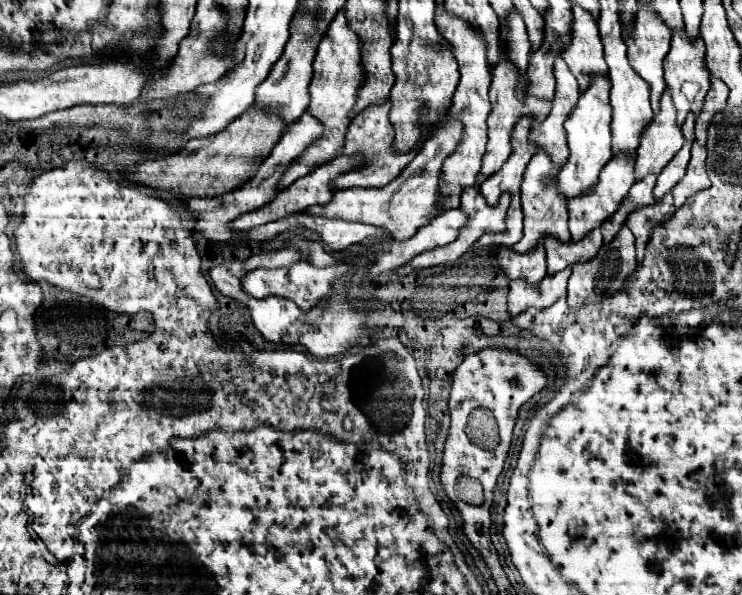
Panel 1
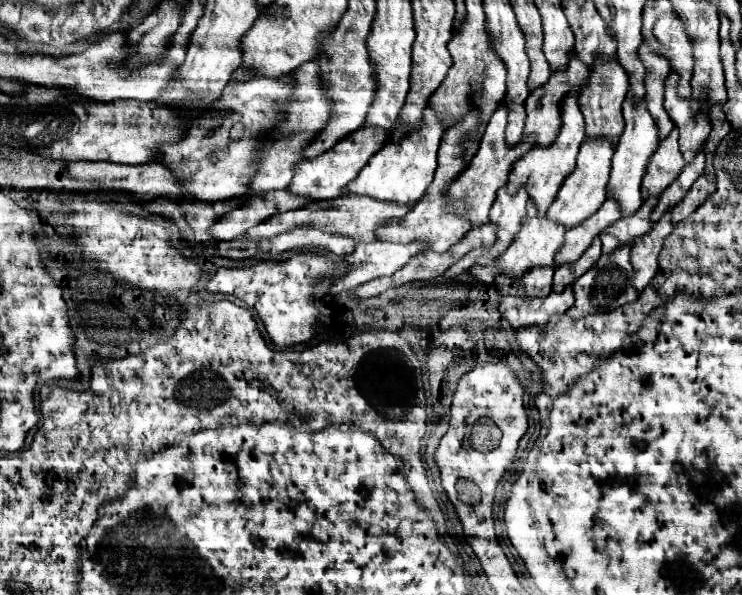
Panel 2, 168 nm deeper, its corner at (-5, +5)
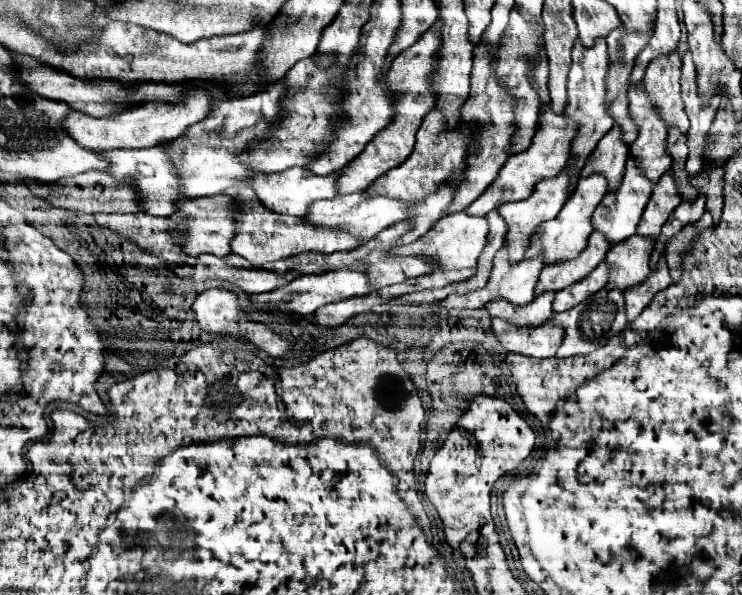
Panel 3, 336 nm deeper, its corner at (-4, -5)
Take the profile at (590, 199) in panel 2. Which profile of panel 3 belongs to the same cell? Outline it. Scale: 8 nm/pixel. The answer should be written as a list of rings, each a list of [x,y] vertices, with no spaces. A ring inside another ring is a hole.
[[[601,174],[579,176],[577,186],[575,186],[573,194],[569,196],[569,200],[565,202],[565,206],[561,208],[559,216],[553,218],[553,220],[543,222],[543,226],[539,226],[539,230],[531,236],[531,246],[529,246],[527,254],[525,254],[525,258],[533,258],[537,254],[543,254],[545,256],[545,264],[575,258],[587,246],[587,238],[593,232],[591,214],[593,214],[595,206],[601,202],[605,192],[607,192],[607,178],[603,178]]]

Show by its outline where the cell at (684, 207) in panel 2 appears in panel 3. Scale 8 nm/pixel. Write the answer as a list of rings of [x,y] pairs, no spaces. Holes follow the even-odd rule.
[[[705,210],[703,216],[693,222],[693,224],[687,224],[683,226],[683,230],[679,234],[675,234],[675,238],[669,238],[667,240],[667,246],[665,246],[665,258],[667,258],[667,266],[673,274],[679,274],[681,270],[681,254],[687,250],[689,242],[707,226],[713,226],[713,218],[711,218],[711,212]]]

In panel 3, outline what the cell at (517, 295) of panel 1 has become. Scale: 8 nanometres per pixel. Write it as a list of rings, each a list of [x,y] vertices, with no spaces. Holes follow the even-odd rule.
[[[493,318],[491,330],[507,352],[525,354],[533,358],[555,356],[563,342],[563,328],[555,324],[555,318],[547,320],[543,326],[523,326],[523,330],[511,326],[509,322],[503,322],[501,318]]]

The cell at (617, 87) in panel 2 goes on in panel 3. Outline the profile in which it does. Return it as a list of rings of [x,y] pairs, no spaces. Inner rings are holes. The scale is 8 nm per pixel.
[[[613,126],[589,154],[581,174],[603,174],[609,180],[609,190],[615,190],[623,178],[623,166],[627,160],[629,148],[623,142],[623,132],[619,126]]]

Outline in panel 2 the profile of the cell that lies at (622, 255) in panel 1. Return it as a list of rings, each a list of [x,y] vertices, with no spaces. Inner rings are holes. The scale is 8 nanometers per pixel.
[[[630,246],[628,248],[618,248],[616,252],[608,256],[600,256],[600,260],[590,268],[576,284],[572,286],[574,292],[574,306],[566,312],[572,320],[578,320],[582,316],[590,314],[602,314],[602,312],[612,312],[614,308],[620,308],[622,304],[634,302],[638,296],[632,292],[632,264],[630,264]]]

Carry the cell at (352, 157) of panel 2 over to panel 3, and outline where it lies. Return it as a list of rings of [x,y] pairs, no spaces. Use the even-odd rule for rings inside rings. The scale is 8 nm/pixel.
[[[287,168],[283,172],[269,174],[269,176],[259,174],[253,182],[253,190],[259,194],[259,200],[269,210],[275,210],[277,214],[303,216],[303,214],[307,214],[311,202],[323,200],[323,198],[335,198],[339,194],[339,188],[337,188],[339,176],[341,176],[341,172],[331,172],[327,176],[317,176],[317,174],[313,174],[311,170],[305,170],[305,168]]]

